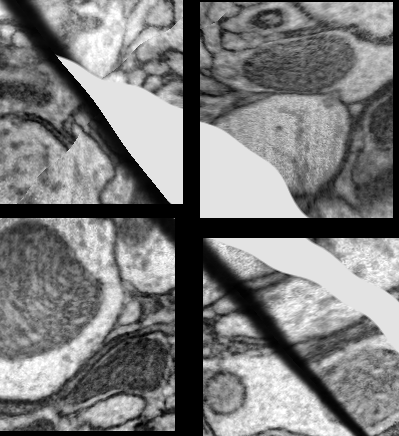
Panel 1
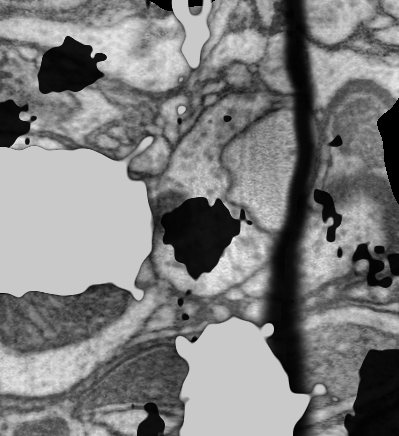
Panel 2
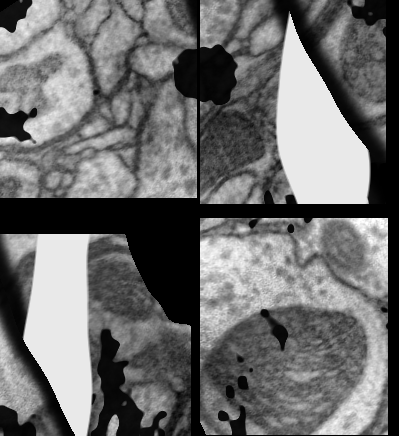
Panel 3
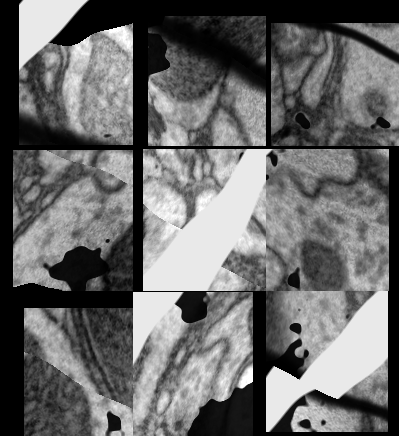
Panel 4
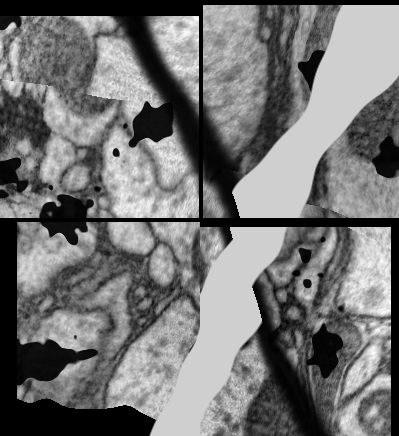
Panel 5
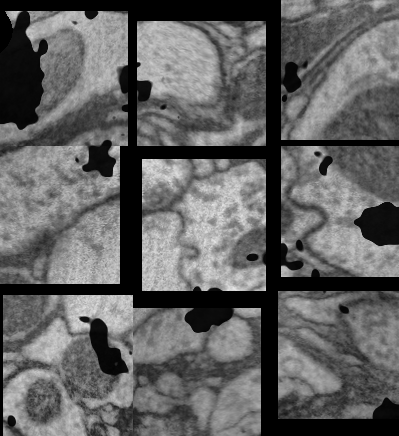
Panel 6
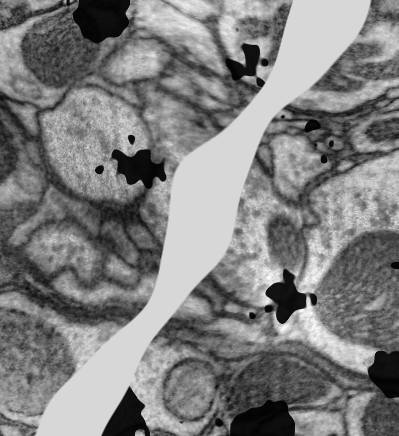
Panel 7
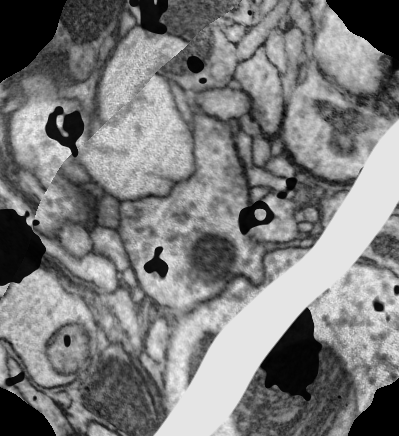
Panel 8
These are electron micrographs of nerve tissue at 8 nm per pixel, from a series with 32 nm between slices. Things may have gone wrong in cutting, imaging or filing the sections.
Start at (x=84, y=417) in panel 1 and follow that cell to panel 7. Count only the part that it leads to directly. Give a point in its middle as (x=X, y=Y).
(x=304, y=424)

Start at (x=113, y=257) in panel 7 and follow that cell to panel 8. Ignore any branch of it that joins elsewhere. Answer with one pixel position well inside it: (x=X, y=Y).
(x=78, y=235)

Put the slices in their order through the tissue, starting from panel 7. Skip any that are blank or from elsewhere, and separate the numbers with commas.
7, 3, 8, 1, 2, 4, 5, 6

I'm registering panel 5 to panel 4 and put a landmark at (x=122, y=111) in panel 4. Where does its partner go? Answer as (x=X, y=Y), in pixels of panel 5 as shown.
(x=384, y=103)

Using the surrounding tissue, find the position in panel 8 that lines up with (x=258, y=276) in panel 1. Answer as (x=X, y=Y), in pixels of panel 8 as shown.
(x=80, y=167)

